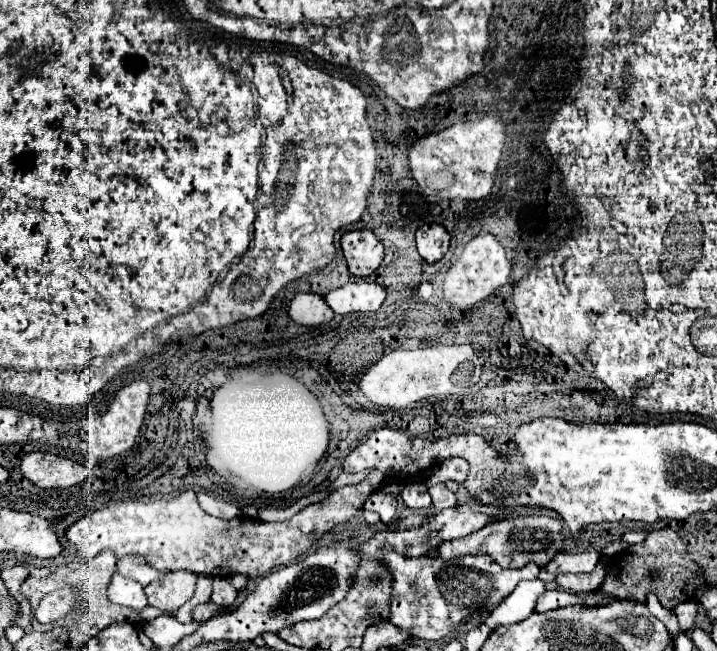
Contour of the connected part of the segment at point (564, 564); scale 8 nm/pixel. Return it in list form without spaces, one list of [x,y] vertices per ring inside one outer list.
[[[591,548],[591,550],[577,550],[577,552],[561,552],[555,554],[553,560],[541,568],[541,580],[543,582],[553,582],[557,574],[581,574],[581,572],[593,572],[597,562],[599,562],[601,552]]]

